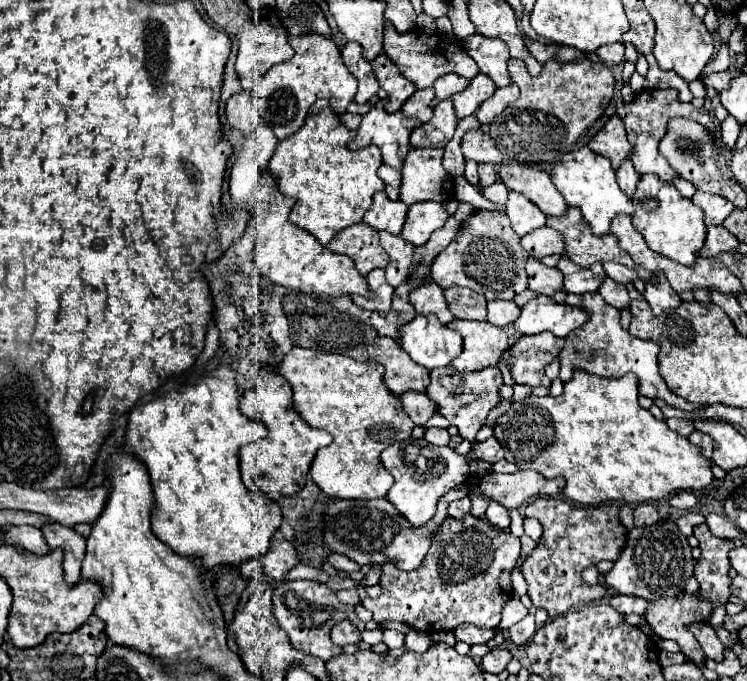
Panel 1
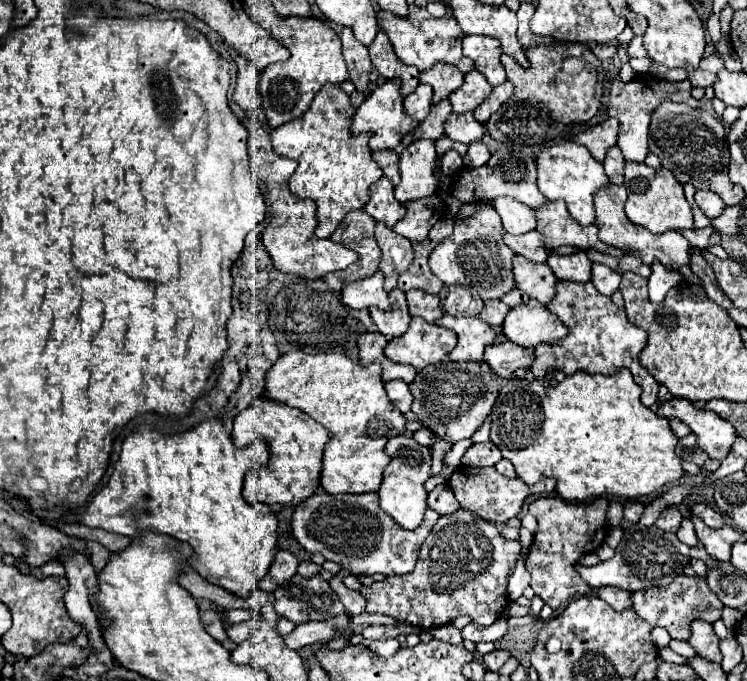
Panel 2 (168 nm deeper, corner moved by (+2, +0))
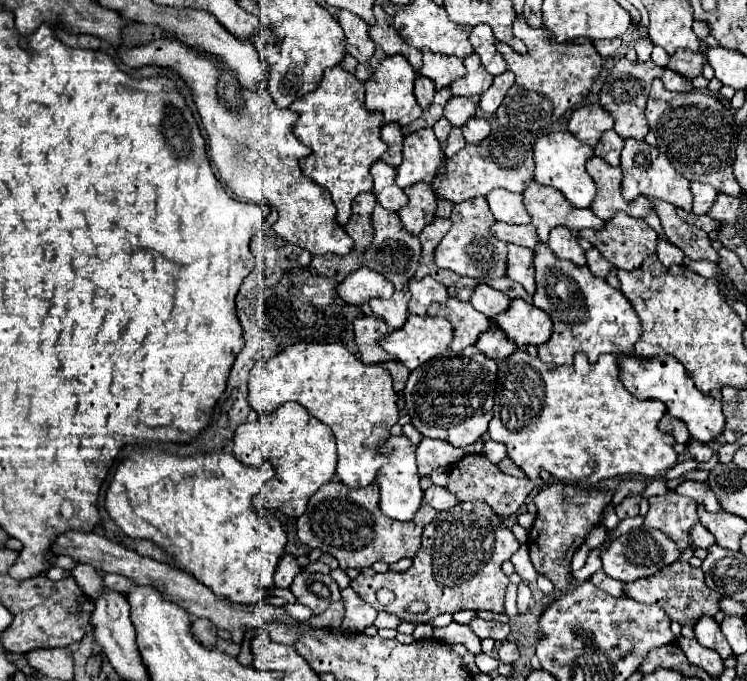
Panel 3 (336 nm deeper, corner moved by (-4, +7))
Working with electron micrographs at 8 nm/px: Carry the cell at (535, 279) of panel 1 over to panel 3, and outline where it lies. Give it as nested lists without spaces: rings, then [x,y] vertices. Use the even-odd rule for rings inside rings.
[[[508,245],[508,277],[518,281],[528,291],[528,295],[534,295],[536,273],[534,273],[534,251],[532,249]]]

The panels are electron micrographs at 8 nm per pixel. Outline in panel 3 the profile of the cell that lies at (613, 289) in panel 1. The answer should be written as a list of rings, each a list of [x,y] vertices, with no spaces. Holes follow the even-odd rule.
[[[594,247],[586,251],[586,259],[588,259],[590,271],[592,271],[596,277],[600,277],[600,279],[606,279],[606,275],[614,269],[614,265],[612,265],[610,261],[606,261],[606,259],[598,253],[598,249],[594,249]]]

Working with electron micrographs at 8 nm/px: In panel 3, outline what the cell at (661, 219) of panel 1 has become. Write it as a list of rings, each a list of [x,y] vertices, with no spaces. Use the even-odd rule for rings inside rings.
[[[624,141],[620,167],[624,173],[622,179],[622,197],[626,201],[634,201],[638,195],[654,197],[668,201],[686,213],[692,213],[692,193],[690,193],[690,181],[676,173],[672,163],[654,147],[650,147],[646,141]]]

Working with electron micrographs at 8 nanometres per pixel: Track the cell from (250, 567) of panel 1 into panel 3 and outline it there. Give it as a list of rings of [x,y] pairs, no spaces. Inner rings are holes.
[[[286,553],[282,557],[276,573],[274,573],[274,585],[276,587],[288,587],[298,573],[300,573],[300,565],[296,563],[296,557],[290,555],[290,553]]]

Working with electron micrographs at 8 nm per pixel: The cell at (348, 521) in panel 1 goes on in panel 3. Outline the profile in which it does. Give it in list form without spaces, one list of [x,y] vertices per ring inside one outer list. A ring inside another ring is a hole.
[[[330,481],[318,489],[310,501],[308,509],[302,517],[298,517],[298,539],[312,547],[322,549],[324,553],[330,553],[338,559],[340,569],[366,569],[374,561],[384,563],[396,563],[400,559],[414,559],[416,551],[420,549],[420,537],[424,527],[436,517],[436,509],[430,509],[430,505],[422,505],[422,509],[416,513],[414,521],[402,523],[386,517],[378,509],[378,485],[372,483],[368,487],[350,489],[346,485],[340,485],[340,481]]]

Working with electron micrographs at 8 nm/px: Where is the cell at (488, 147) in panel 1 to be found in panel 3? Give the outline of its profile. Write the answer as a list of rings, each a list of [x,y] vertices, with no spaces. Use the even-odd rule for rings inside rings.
[[[452,97],[450,105],[446,105],[446,119],[454,125],[454,127],[464,127],[464,123],[476,115],[478,109],[478,101],[480,97]]]

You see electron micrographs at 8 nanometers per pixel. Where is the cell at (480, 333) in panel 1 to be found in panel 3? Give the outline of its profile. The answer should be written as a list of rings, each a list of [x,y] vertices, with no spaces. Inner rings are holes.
[[[450,297],[446,305],[432,305],[430,315],[444,317],[454,325],[454,341],[450,343],[450,349],[456,353],[474,345],[478,335],[490,329],[490,319],[486,315],[478,313],[470,303],[454,301],[454,297]]]

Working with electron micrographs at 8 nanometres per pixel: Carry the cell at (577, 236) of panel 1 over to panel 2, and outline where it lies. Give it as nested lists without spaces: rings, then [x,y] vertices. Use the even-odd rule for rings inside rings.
[[[562,200],[556,202],[544,202],[536,212],[536,230],[544,236],[544,248],[556,250],[560,246],[576,246],[578,250],[598,250],[606,252],[610,256],[622,256],[622,250],[604,244],[598,238],[596,224],[580,226],[566,210],[566,204]]]

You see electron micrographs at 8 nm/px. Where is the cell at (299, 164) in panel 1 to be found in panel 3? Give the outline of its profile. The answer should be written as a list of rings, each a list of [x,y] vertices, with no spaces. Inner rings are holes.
[[[334,67],[324,73],[316,91],[290,105],[290,109],[298,113],[298,121],[292,127],[294,137],[312,149],[312,153],[300,161],[300,169],[308,179],[330,191],[336,205],[336,223],[340,227],[350,217],[354,197],[372,191],[370,167],[386,151],[386,143],[378,137],[382,115],[366,113],[366,109],[362,109],[362,101],[364,83],[360,83],[352,73],[346,73],[342,67]]]

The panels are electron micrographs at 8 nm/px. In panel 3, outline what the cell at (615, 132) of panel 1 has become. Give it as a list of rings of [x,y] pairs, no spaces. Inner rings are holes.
[[[584,105],[570,117],[570,133],[590,147],[596,147],[600,137],[610,129],[614,129],[614,117],[600,105]]]

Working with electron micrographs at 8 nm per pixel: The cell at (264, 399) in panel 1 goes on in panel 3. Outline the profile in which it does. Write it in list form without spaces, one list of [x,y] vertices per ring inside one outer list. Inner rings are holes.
[[[284,403],[266,417],[246,421],[234,431],[234,455],[252,467],[265,461],[274,465],[274,479],[264,483],[254,497],[256,509],[280,509],[288,517],[300,517],[308,499],[332,479],[336,471],[336,443],[328,425],[310,417],[300,403]]]

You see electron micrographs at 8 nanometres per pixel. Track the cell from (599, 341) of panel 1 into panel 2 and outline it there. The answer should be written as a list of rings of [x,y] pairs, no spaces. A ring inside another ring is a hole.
[[[558,280],[556,296],[546,304],[546,308],[566,324],[568,334],[558,342],[534,348],[536,358],[532,362],[532,372],[536,380],[542,382],[550,370],[560,370],[568,376],[576,370],[584,370],[588,374],[614,374],[618,368],[628,368],[634,382],[642,388],[642,402],[652,406],[658,400],[658,382],[638,362],[638,354],[646,346],[646,332],[630,324],[624,308],[616,306],[610,296],[600,294],[592,282],[574,284]]]

